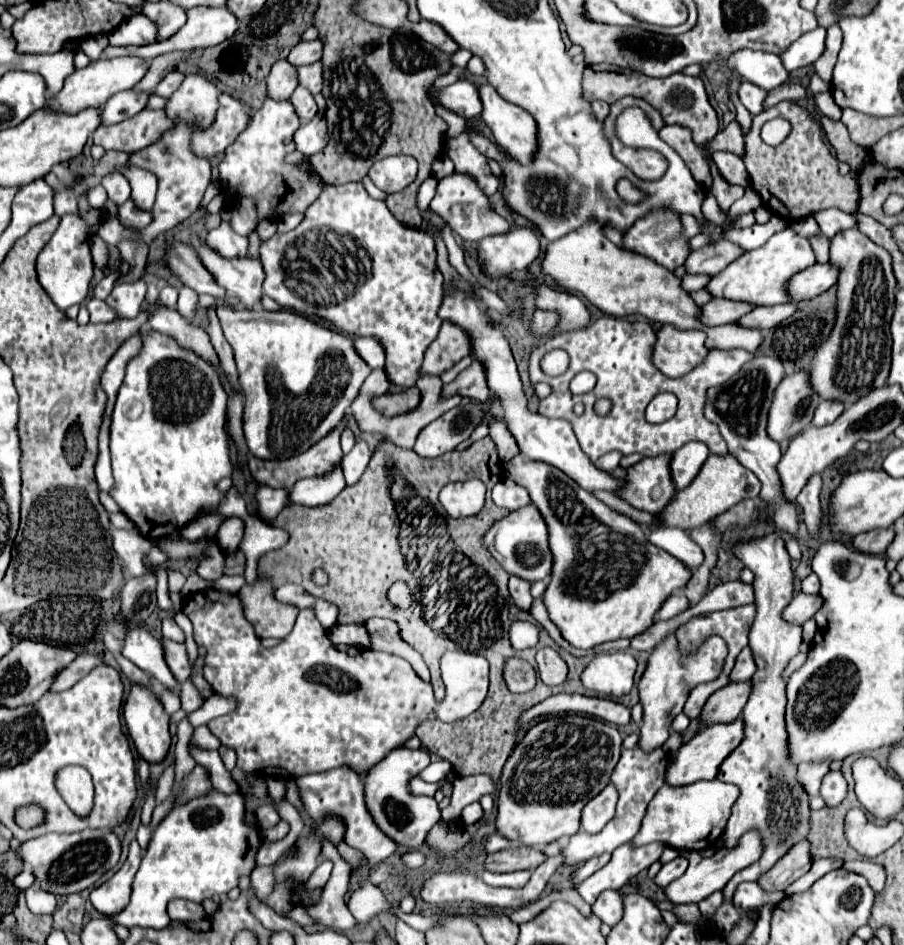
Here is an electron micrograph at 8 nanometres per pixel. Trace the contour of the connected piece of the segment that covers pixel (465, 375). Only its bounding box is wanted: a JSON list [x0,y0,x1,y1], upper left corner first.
[442,360,490,404]

